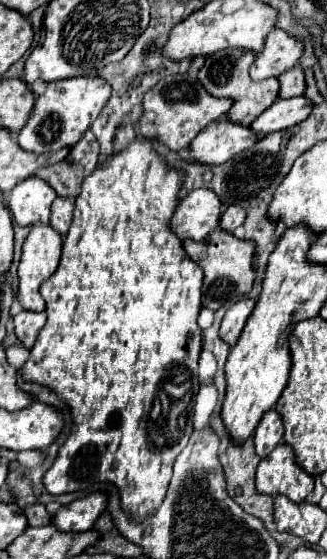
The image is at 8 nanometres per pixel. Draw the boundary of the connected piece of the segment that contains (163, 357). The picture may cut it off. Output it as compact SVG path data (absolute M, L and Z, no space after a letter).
M137 139L137 141L133 141L127 149L123 149L119 155L113 155L109 161L107 161L107 165L105 167L97 167L85 181L83 181L83 187L81 187L81 193L79 193L79 197L77 197L77 203L75 203L75 209L73 209L73 221L71 221L71 227L69 227L69 233L67 233L67 237L65 237L65 241L63 241L63 255L61 255L61 263L59 263L59 267L57 267L57 271L41 285L41 297L45 299L45 303L47 303L47 309L45 309L45 313L47 313L47 323L45 323L45 327L39 331L39 337L37 337L37 341L35 341L35 345L31 347L31 351L29 351L29 359L27 359L27 363L23 365L23 369L21 369L21 377L23 377L23 381L29 381L29 383L37 383L37 385L45 385L45 387L49 387L69 409L71 409L71 419L73 419L73 425L71 425L71 433L67 435L67 439L65 439L65 443L59 447L59 453L57 453L57 459L55 459L55 463L45 471L45 475L43 475L43 485L45 485L45 489L47 489L47 493L51 493L51 495L63 495L63 493L73 493L73 491L83 491L83 489L87 489L91 483L99 483L99 481L109 481L109 483L113 483L117 489L119 489L119 501L121 501L121 509L125 511L125 513L129 513L137 523L141 523L141 521L145 521L147 517L151 517L151 515L155 515L157 511L159 511L159 505L161 505L161 501L165 499L165 491L167 491L167 485L169 485L169 481L171 481L171 475L173 475L173 461L175 461L175 457L183 451L183 447L187 445L187 441L189 441L189 437L191 437L191 429L193 429L193 411L191 411L191 405L195 407L195 395L197 395L197 391L199 391L199 373L197 373L197 359L199 359L199 351L201 351L201 329L199 329L199 325L197 325L197 315L199 315L199 309L201 309L201 283L203 283L203 271L199 271L199 265L197 263L191 263L191 259L187 257L187 253L183 251L183 245L181 245L181 241L177 239L177 235L167 227L167 219L171 219L171 211L175 211L175 203L179 201L179 193L181 193L181 181L183 181L183 175L179 173L179 171L169 171L169 167L159 159L159 155L155 153L155 149L153 149L153 141L141 141L141 139Z

